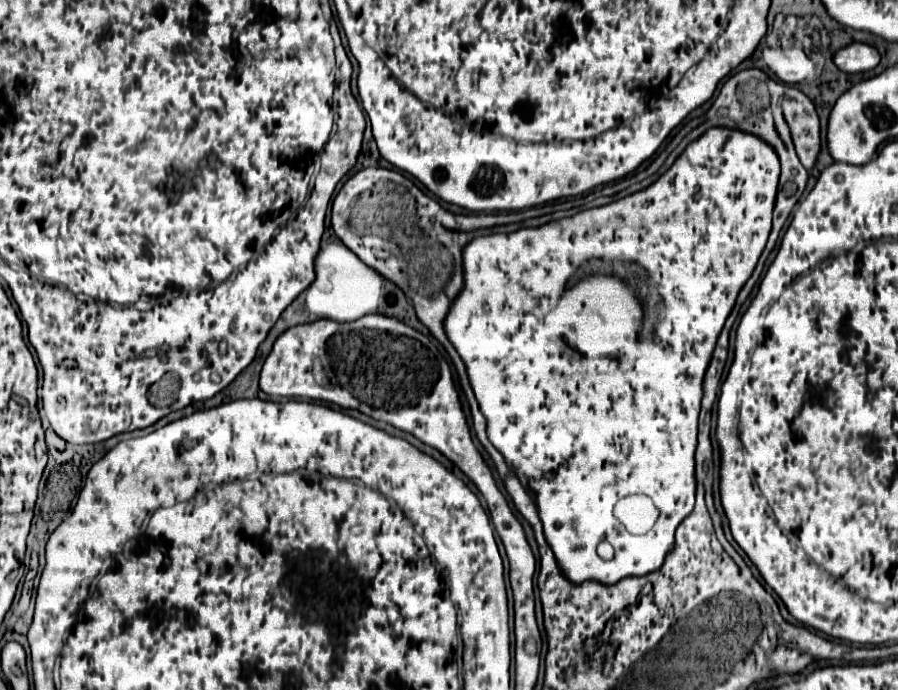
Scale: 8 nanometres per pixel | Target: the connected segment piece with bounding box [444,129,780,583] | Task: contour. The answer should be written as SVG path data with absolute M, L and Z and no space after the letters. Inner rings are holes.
M710 129L706 131L700 139L690 143L686 151L676 159L676 163L648 189L628 195L620 201L614 201L604 207L594 207L576 213L574 217L566 217L560 221L546 223L542 227L534 229L520 229L514 233L498 233L498 235L482 235L470 241L464 251L464 269L466 269L466 285L462 293L456 297L454 305L450 307L450 313L444 321L444 329L448 339L460 353L460 357L466 363L466 371L472 383L472 389L476 393L478 405L488 419L488 437L492 445L506 457L506 463L516 471L518 479L522 481L524 487L534 491L534 501L538 505L540 521L544 525L544 535L546 541L550 543L560 569L566 573L566 577L574 583L582 583L588 579L596 579L602 583L616 583L622 577L630 575L646 575L658 569L662 565L666 553L670 551L670 545L674 545L674 531L682 523L682 519L694 509L694 491L696 491L696 481L694 481L694 451L696 451L696 435L698 435L698 413L700 413L700 401L702 401L702 379L706 373L706 367L710 363L716 339L724 327L726 317L730 315L738 291L744 287L748 277L752 275L758 257L764 251L766 239L770 235L772 227L772 209L774 209L774 197L776 197L776 187L778 187L778 175L780 175L780 161L778 155L770 145L766 145L760 137L754 137L752 133L738 133L732 129ZM588 259L604 259L604 261L636 261L648 271L650 281L658 287L658 291L664 291L664 309L666 317L660 321L656 327L656 333L646 337L644 341L644 363L636 363L636 373L628 375L612 375L612 377L600 377L598 373L590 373L588 377L576 377L576 379L558 379L556 381L556 367L554 367L554 379L548 379L548 369L546 371L534 371L532 369L532 333L538 333L538 325L542 325L542 281L568 281L568 277L578 269ZM634 493L644 493L648 495L654 505L658 505L658 519L646 535L630 535L626 529L614 529L618 523L616 517L612 515L612 509L618 499ZM608 541L614 547L614 559L604 561L598 557L596 547L598 543Z

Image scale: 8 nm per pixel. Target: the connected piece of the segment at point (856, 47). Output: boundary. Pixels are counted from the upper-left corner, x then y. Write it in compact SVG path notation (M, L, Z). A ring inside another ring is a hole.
M854 41L854 43L846 45L844 49L838 49L832 59L840 71L862 73L862 71L874 69L880 63L880 53L872 45Z

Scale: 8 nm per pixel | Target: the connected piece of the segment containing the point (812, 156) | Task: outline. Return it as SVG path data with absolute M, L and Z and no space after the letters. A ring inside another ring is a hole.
M784 87L782 95L784 119L790 127L796 155L804 169L812 169L820 151L820 121L814 103L796 87Z

